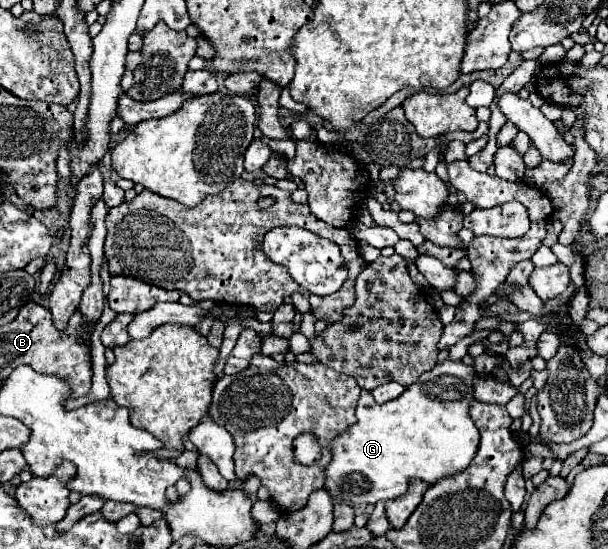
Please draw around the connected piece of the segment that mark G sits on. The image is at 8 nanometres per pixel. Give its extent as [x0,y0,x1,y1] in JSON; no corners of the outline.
[326,361,480,503]

